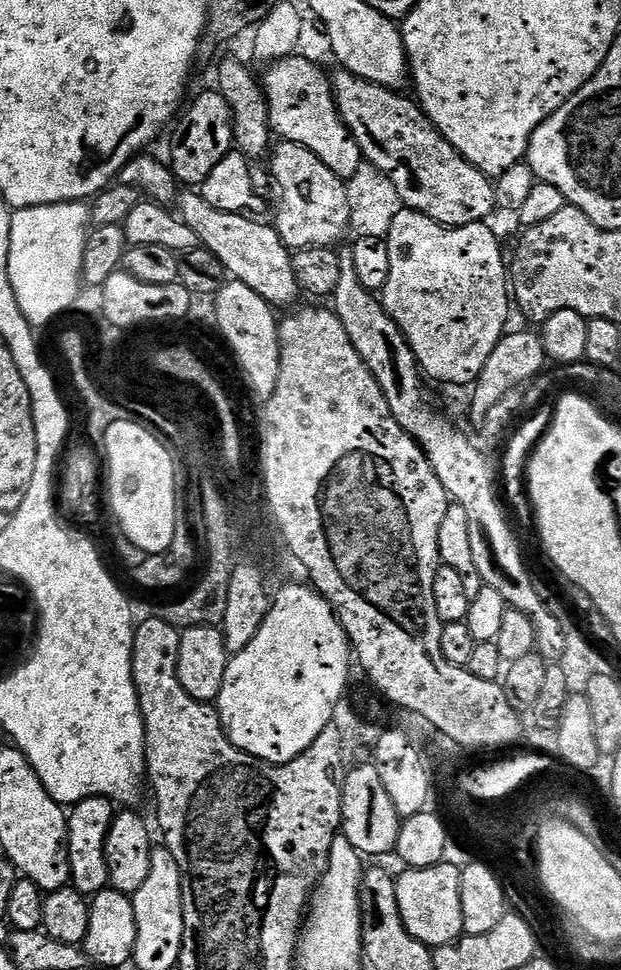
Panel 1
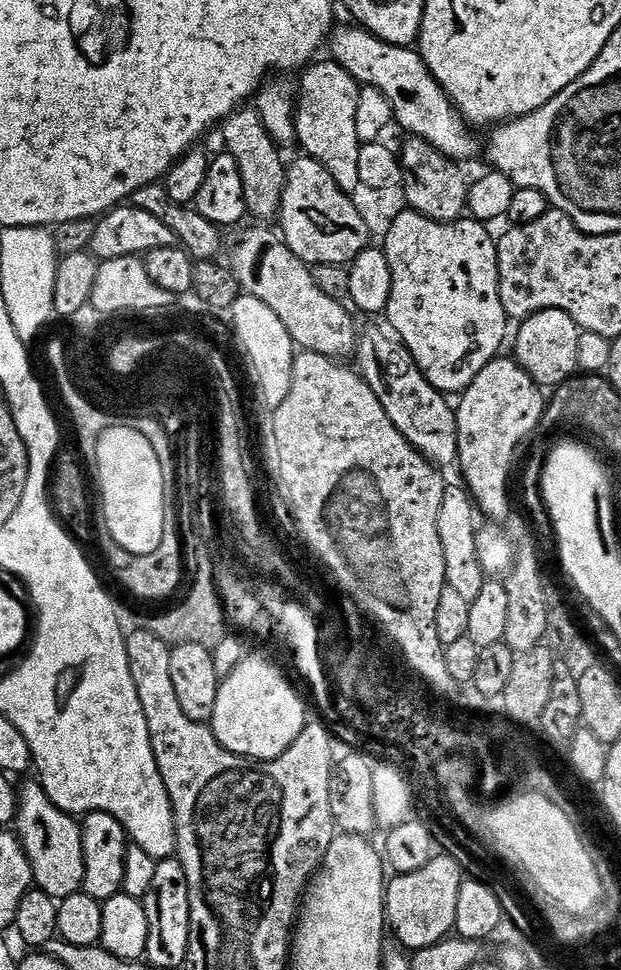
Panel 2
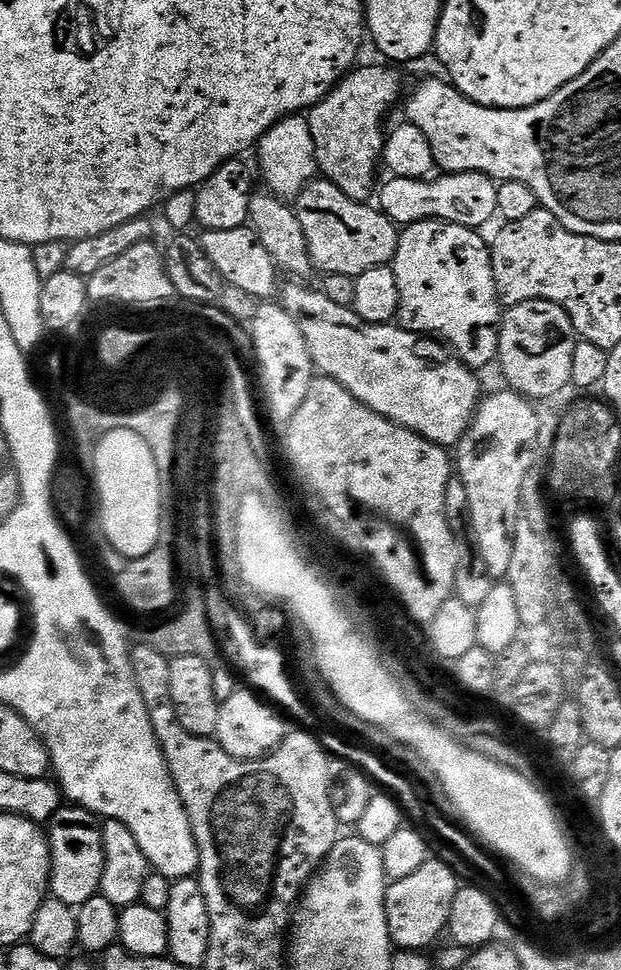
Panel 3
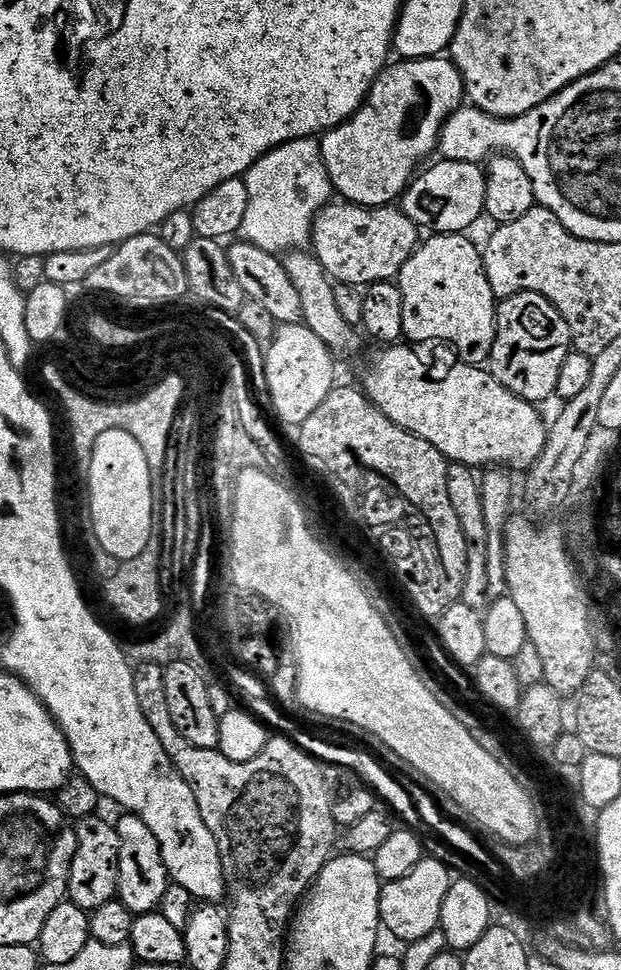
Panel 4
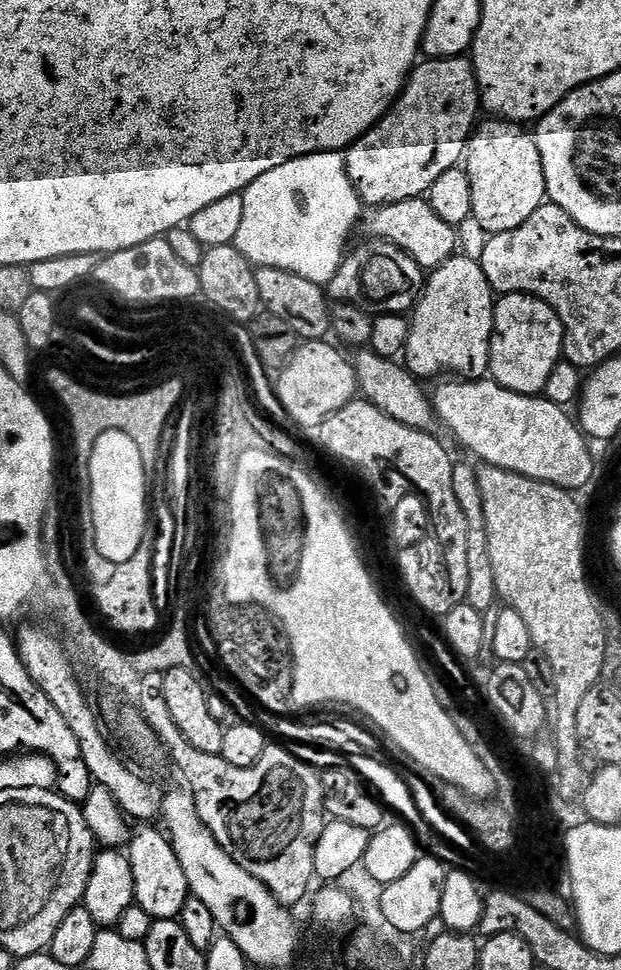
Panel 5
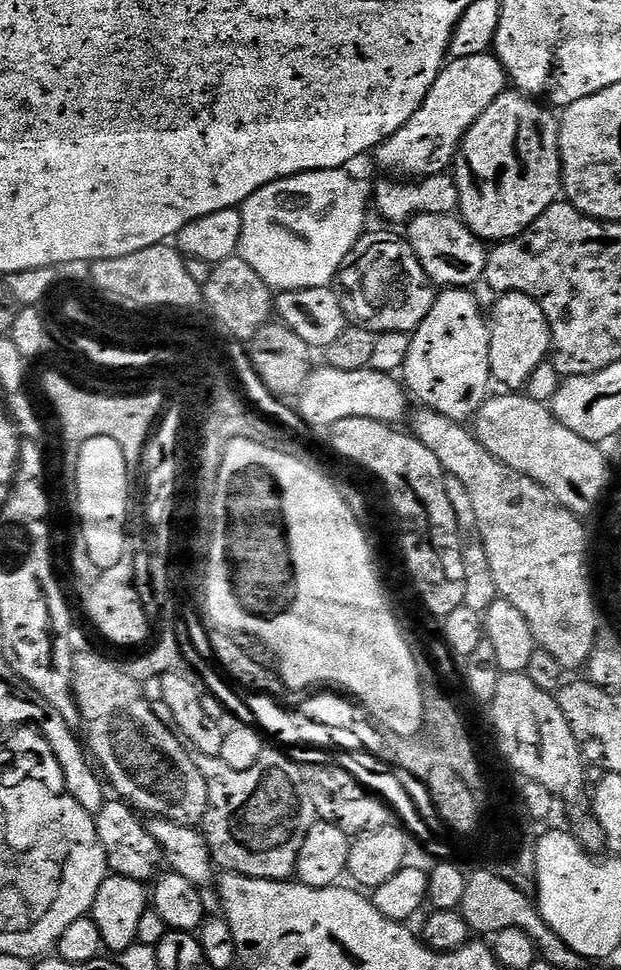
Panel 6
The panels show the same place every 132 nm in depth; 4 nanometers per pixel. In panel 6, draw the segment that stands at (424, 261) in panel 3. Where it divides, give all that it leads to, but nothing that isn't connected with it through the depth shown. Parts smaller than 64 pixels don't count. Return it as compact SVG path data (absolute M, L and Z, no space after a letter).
M445 288L437 295L426 320L411 333L410 354L406 354L402 369L402 380L407 391L415 399L417 396L423 407L432 408L438 414L457 422L468 422L475 417L484 401L489 399L488 387L493 387L494 384L490 370L490 324L485 309L484 312L480 309L479 302L472 294L466 288Z

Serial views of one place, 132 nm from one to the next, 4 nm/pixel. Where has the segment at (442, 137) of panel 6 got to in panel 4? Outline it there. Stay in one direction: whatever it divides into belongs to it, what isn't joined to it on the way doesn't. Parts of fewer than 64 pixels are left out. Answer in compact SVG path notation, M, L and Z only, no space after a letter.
M431 56L425 60L401 59L396 63L400 64L393 63L385 67L373 82L363 106L349 120L343 120L337 128L329 128L320 140L322 158L326 162L333 189L339 195L341 192L344 195L341 197L347 203L359 204L362 208L387 208L395 205L396 199L404 191L409 191L418 169L425 163L423 160L439 149L440 131L445 122L466 100L464 79L451 59Z

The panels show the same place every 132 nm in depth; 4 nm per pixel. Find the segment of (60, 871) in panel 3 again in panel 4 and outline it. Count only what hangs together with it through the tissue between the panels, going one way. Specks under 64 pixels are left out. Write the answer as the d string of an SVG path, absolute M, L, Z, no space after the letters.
M93 814L75 821L76 853L70 866L70 882L67 899L77 904L83 912L91 913L98 906L106 906L106 902L117 899L118 890L118 858L120 857L120 839L115 823L110 819L103 820L100 814Z

